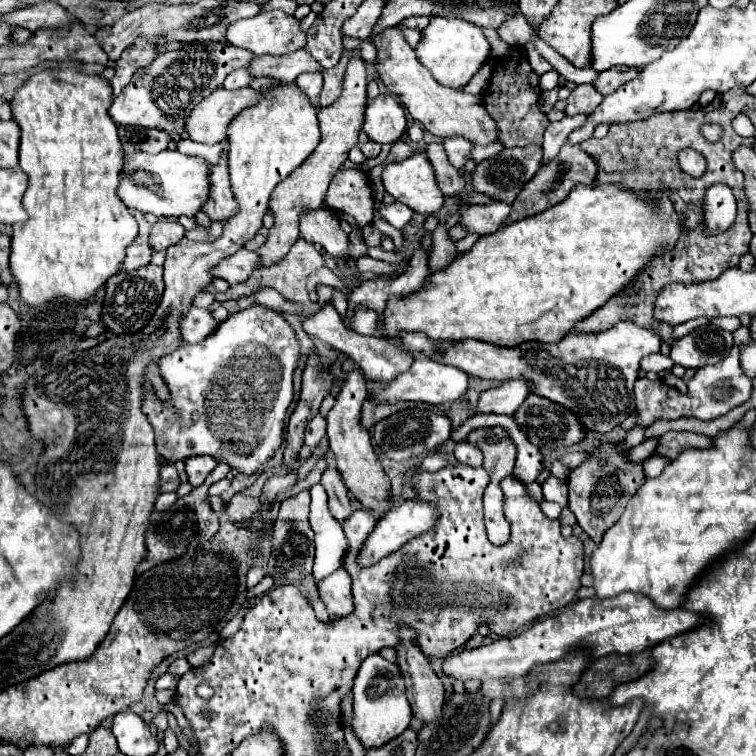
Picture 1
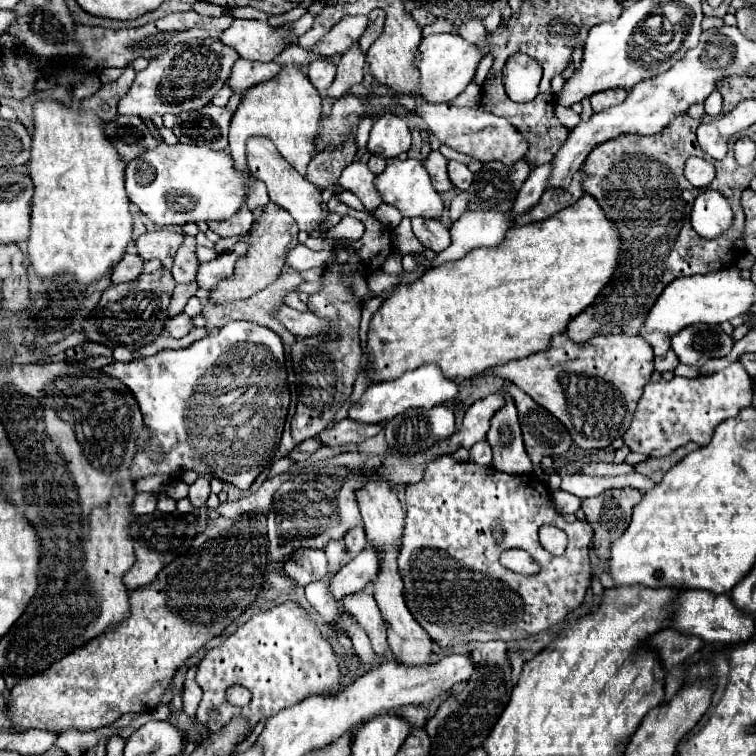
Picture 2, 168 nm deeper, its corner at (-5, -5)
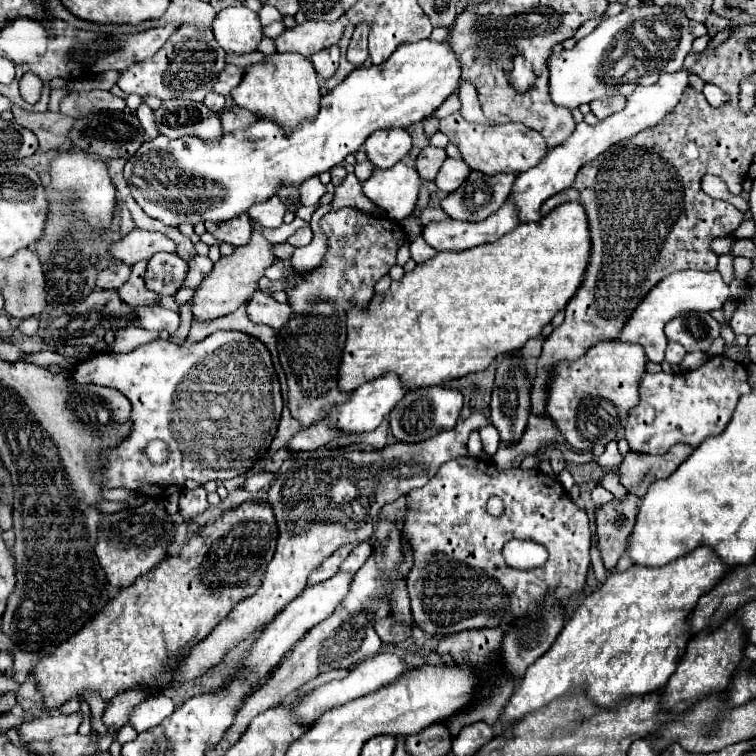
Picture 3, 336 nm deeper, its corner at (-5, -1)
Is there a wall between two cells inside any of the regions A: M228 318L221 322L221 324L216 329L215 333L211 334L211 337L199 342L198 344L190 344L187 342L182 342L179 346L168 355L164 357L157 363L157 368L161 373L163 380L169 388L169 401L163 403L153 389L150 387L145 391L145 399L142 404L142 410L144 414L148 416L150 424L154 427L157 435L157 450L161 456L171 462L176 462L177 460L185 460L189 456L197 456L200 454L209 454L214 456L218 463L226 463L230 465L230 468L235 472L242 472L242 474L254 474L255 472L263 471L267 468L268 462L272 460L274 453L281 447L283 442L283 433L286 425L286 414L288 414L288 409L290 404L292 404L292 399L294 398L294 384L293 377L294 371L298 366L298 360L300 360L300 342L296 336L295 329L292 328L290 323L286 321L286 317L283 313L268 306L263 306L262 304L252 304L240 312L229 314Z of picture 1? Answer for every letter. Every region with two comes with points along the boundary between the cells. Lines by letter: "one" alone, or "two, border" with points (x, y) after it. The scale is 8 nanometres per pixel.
A: one

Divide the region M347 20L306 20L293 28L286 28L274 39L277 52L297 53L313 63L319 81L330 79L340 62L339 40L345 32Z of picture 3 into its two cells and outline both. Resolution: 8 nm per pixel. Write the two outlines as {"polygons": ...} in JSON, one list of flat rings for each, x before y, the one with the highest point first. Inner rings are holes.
{"polygons":[[[306,20,293,28,286,28,274,39,277,52,297,53,310,59,312,55,332,45,338,45,345,32,347,20,337,21]],[[332,45,323,51,319,51,310,57,319,81,330,79,337,72,340,62,340,50,338,45]]]}

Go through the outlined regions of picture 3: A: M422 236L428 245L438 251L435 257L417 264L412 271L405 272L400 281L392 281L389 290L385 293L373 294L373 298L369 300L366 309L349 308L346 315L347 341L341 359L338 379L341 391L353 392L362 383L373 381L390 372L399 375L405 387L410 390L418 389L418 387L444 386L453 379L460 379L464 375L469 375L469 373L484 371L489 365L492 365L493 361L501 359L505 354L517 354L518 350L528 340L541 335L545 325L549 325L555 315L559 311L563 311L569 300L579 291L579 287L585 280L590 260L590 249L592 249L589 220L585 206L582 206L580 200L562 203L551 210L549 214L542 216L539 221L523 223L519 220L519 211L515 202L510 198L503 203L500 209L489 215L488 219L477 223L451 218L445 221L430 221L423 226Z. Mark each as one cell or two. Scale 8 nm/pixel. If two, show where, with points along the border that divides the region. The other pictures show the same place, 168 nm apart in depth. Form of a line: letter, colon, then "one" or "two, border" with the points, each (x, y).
A: two, border (522, 222), (493, 241), (476, 244), (461, 250), (440, 250), (438, 252)

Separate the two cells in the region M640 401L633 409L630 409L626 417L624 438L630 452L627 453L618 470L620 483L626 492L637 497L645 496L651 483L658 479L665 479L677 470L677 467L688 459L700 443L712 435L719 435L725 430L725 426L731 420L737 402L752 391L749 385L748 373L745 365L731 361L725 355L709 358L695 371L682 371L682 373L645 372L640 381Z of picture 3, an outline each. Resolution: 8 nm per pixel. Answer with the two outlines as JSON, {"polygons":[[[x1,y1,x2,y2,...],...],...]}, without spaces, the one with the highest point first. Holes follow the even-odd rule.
{"polygons":[[[725,355,709,358,695,371,645,372,640,381,640,401,626,417,624,438,630,451,663,455,677,443,697,448,712,435,719,435,731,420,737,402,752,391,745,365]],[[677,443,663,455,630,451,618,465,620,483,626,492,642,498,651,483,669,477,685,459,691,456,693,450,694,447,687,443]]]}

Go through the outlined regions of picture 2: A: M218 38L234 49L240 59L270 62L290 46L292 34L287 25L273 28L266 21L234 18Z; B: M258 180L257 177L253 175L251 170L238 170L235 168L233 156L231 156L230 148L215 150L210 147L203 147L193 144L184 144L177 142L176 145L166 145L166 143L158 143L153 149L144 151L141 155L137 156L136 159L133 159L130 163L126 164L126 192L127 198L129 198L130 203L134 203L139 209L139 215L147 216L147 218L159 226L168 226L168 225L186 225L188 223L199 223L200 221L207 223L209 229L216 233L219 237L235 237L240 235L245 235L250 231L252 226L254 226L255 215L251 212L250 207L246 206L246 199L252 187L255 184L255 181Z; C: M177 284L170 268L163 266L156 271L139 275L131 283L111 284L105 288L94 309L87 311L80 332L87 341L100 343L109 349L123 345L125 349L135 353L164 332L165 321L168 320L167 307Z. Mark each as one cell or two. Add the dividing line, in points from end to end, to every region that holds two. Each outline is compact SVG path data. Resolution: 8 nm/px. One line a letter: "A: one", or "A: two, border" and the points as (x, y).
A: one
B: two, border (244, 205), (230, 218), (213, 220), (208, 224)
C: one

